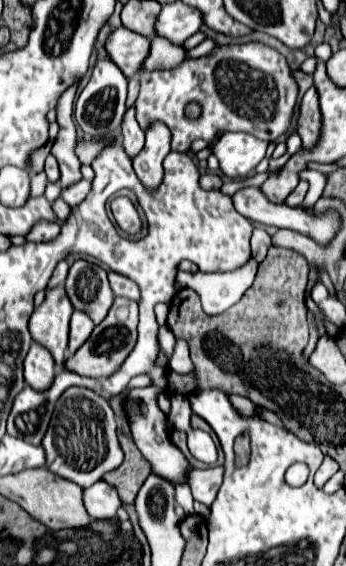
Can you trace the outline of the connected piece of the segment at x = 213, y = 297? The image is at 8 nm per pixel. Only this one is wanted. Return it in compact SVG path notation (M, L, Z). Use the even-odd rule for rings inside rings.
M252 257L238 269L224 273L178 272L182 288L192 288L202 300L202 308L208 314L220 314L234 306L253 284L258 263Z

